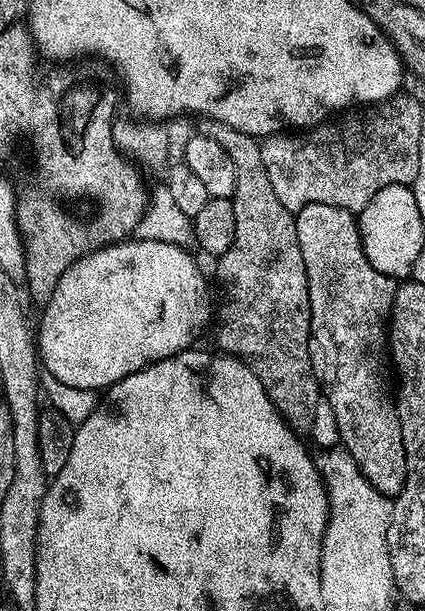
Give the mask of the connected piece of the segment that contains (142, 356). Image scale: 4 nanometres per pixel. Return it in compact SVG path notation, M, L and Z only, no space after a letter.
M126 239L117 242L115 245L107 245L104 249L97 249L85 257L79 258L74 265L57 280L52 293L44 302L45 310L41 313L41 326L37 329L37 353L41 356L41 365L53 376L52 380L58 385L75 387L76 389L91 389L94 391L104 391L109 386L119 383L127 375L139 371L156 361L162 361L168 357L174 357L184 349L190 348L193 341L201 333L201 328L205 324L208 326L211 321L211 301L209 305L209 289L205 286L205 277L201 274L199 266L193 262L191 254L185 254L183 250L170 244L170 240L163 241L140 241L136 239Z

